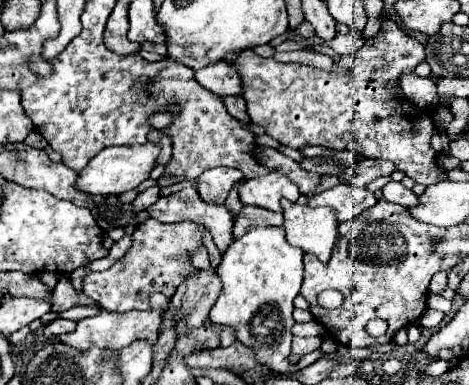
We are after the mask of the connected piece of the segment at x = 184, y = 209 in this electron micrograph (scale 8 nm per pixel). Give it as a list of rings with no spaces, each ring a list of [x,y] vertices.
[[[183,188],[177,194],[161,196],[153,206],[147,208],[147,214],[159,222],[183,222],[193,220],[203,224],[211,234],[219,252],[225,252],[233,242],[233,218],[227,206],[201,202],[195,188]]]

